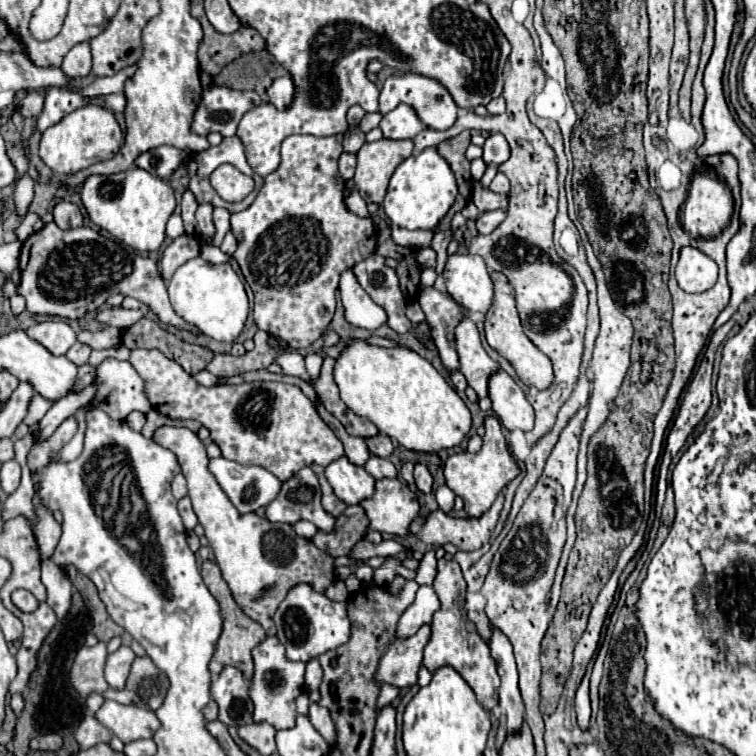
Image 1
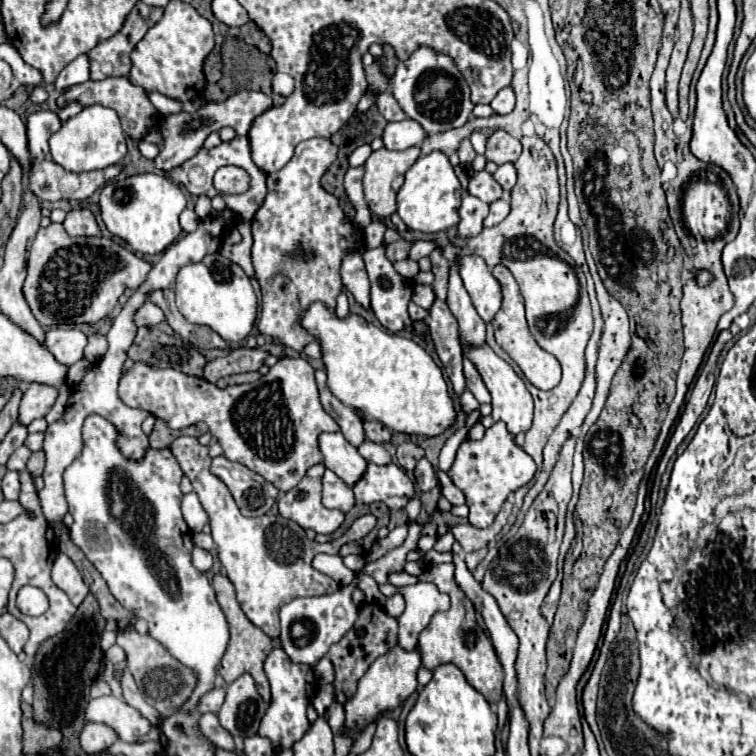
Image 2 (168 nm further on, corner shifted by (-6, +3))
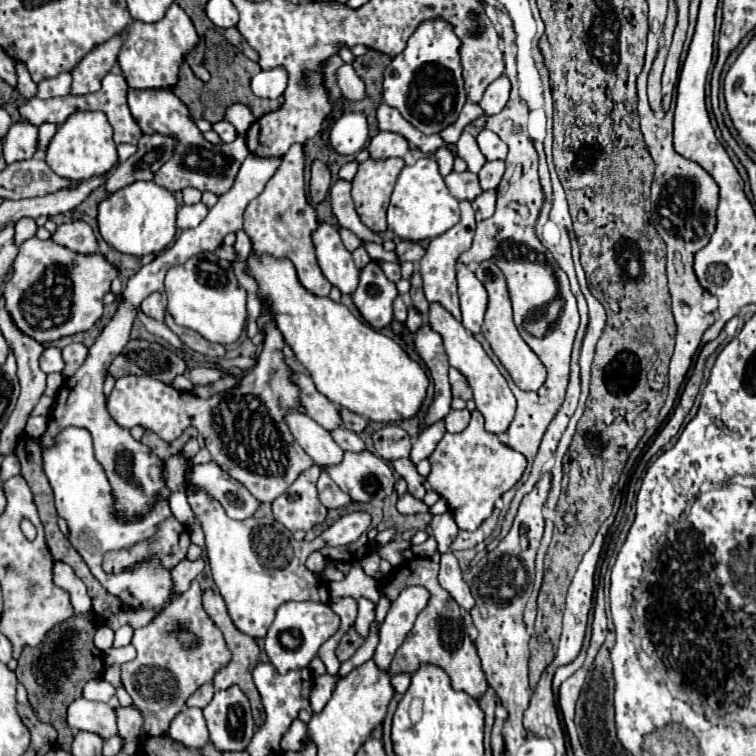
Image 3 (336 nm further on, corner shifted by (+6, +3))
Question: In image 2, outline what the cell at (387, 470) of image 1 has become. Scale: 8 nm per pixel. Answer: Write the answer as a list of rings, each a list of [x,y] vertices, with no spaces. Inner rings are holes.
[[[364,440],[360,446],[358,446],[358,452],[362,454],[364,460],[368,462],[374,462],[374,464],[388,464],[390,462],[390,454],[386,452],[386,448],[382,444],[376,444],[372,440]]]

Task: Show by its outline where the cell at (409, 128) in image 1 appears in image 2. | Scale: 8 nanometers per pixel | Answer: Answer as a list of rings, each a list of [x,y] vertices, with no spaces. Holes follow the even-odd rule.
[[[402,120],[402,122],[390,122],[384,130],[384,148],[388,150],[406,150],[410,146],[420,146],[426,132],[416,120]]]

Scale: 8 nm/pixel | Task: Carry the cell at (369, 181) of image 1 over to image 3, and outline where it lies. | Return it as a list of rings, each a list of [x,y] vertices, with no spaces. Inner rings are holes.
[[[368,158],[358,166],[358,172],[352,180],[356,212],[360,220],[374,232],[386,230],[386,208],[402,166],[402,158]]]

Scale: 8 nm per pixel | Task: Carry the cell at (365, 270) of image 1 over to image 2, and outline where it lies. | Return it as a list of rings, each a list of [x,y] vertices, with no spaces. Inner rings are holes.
[[[378,246],[374,250],[366,250],[364,252],[364,262],[366,262],[366,270],[368,270],[368,276],[370,276],[370,284],[372,284],[372,292],[370,292],[370,306],[372,306],[372,312],[374,316],[378,318],[378,322],[390,330],[390,332],[400,332],[404,330],[406,326],[412,324],[410,316],[408,316],[408,302],[412,298],[412,280],[406,280],[402,278],[392,262],[386,258],[386,252],[384,252],[384,246]]]

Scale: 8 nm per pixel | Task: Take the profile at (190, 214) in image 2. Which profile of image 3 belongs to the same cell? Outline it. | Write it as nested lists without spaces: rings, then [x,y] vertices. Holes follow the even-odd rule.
[[[200,202],[200,204],[194,204],[194,206],[182,206],[178,210],[178,218],[176,218],[176,226],[178,228],[194,228],[198,226],[208,214],[208,208]]]

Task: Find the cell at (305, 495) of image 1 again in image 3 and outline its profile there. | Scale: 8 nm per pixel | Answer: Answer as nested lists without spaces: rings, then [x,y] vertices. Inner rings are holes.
[[[312,464],[304,470],[294,484],[272,502],[272,512],[278,522],[282,522],[290,532],[294,530],[310,530],[316,524],[326,520],[328,510],[318,502],[316,480],[320,476],[320,468]]]

